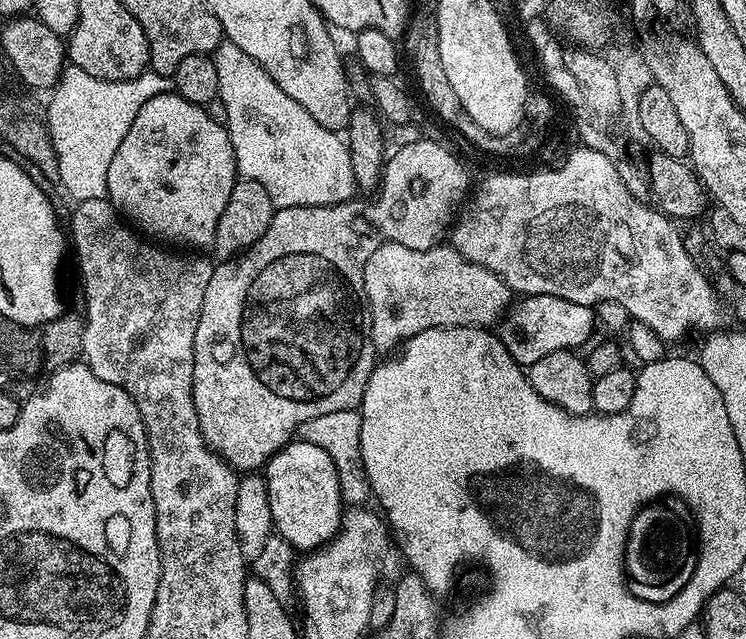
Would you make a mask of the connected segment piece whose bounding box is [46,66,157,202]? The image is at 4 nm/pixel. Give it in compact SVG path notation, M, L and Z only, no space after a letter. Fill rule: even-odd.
M75 66L65 67L64 72L60 75L60 80L56 83L55 88L51 89L50 96L52 101L46 104L46 123L48 126L48 133L52 139L52 151L54 153L54 172L58 177L58 184L65 188L70 195L73 196L73 201L79 202L81 200L102 200L107 197L108 187L106 186L106 174L110 171L110 162L114 158L114 154L118 154L118 146L122 146L122 138L126 138L126 130L130 130L130 122L134 122L134 118L138 118L138 110L142 110L142 106L146 106L146 102L150 102L150 98L154 98L157 89L140 88L142 86L140 80L123 80L122 82L106 82L94 78L90 74L86 74L86 70L77 68Z

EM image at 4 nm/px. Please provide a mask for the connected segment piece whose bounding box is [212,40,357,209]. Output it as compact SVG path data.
M227 40L221 41L212 57L215 69L218 70L218 100L224 106L224 125L234 146L237 173L243 179L253 180L258 182L258 186L263 186L266 194L270 194L273 209L290 206L330 206L345 204L347 200L353 199L357 187L348 157L347 139L339 131L326 128L314 121L294 98L290 98L270 78L270 74L266 73L258 62L243 53L238 46Z

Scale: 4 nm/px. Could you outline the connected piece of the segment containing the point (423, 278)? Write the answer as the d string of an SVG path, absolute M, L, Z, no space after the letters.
M380 244L366 262L364 271L364 299L368 336L377 353L392 354L404 341L431 328L487 328L499 325L514 300L514 293L506 281L490 270L462 258L451 246L437 246L430 250L410 250L401 244Z

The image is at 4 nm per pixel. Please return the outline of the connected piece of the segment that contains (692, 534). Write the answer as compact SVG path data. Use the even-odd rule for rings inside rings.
M664 488L664 492L656 492L656 496L648 496L648 500L640 500L636 504L636 512L628 516L628 528L624 528L626 546L622 550L622 575L620 588L631 600L640 604L648 604L651 608L664 608L672 604L688 584L692 584L692 576L696 576L696 568L700 568L700 556L704 552L704 532L700 528L700 512L692 508L692 500L684 496L684 492L676 492L676 488Z

